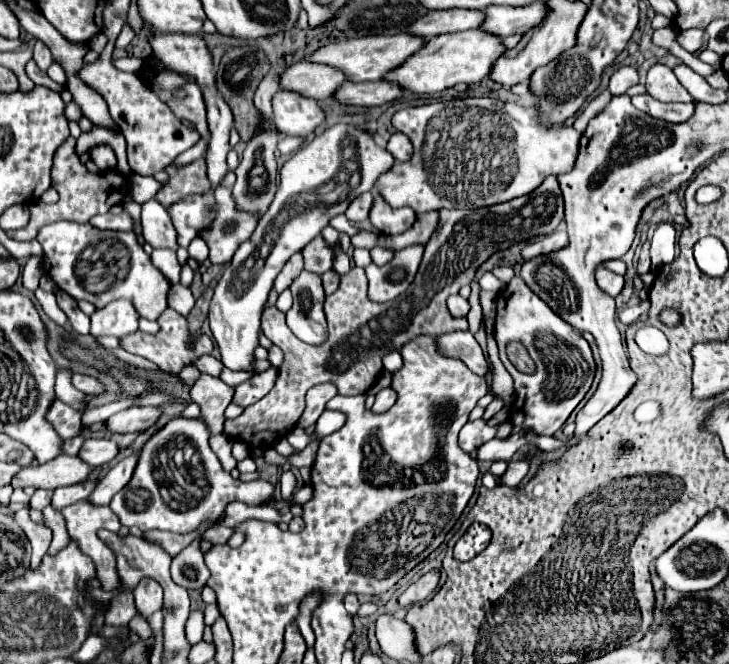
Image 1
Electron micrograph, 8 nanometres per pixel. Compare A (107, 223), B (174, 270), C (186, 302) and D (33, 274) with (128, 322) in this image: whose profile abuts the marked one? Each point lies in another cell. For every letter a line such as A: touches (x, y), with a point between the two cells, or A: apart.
A: apart
B: apart
C: apart
D: apart

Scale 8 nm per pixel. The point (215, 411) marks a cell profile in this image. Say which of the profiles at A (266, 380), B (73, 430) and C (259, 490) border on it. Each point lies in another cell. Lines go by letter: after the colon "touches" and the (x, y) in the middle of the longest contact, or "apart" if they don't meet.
A: touches (232, 394)
B: apart
C: touches (206, 425)

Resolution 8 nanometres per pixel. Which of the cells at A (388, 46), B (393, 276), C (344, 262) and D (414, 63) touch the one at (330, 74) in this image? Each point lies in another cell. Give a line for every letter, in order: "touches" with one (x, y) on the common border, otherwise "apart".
A: touches (330, 65)
B: apart
C: apart
D: apart

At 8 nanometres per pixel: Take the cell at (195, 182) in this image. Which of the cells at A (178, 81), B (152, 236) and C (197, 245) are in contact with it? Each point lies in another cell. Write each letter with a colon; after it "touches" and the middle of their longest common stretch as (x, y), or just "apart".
A: touches (188, 163)
B: touches (161, 204)
C: apart

